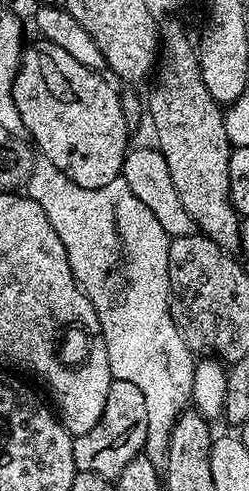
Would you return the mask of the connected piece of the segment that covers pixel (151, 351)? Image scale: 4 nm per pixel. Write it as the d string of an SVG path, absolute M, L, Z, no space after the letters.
M39 156L34 159L29 183L29 196L45 208L53 232L61 236L65 244L65 256L69 256L69 268L75 281L83 289L97 312L101 332L105 340L105 352L109 356L109 368L114 380L130 380L145 395L145 412L149 419L149 432L145 452L149 460L160 468L166 467L169 436L173 424L191 406L193 376L196 355L187 347L177 324L171 319L171 289L169 288L169 244L173 230L183 230L183 218L156 218L137 198L123 177L109 180L101 188L81 188L73 184L49 160Z

